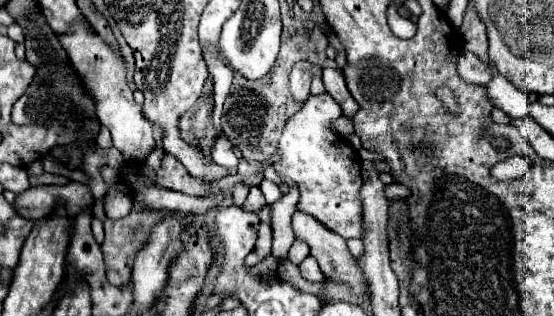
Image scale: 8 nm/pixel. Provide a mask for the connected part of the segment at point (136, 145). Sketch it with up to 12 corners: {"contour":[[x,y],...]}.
{"contour":[[95,31],[63,45],[99,97],[99,123],[125,163],[153,151],[151,121],[127,87],[125,61]]}

